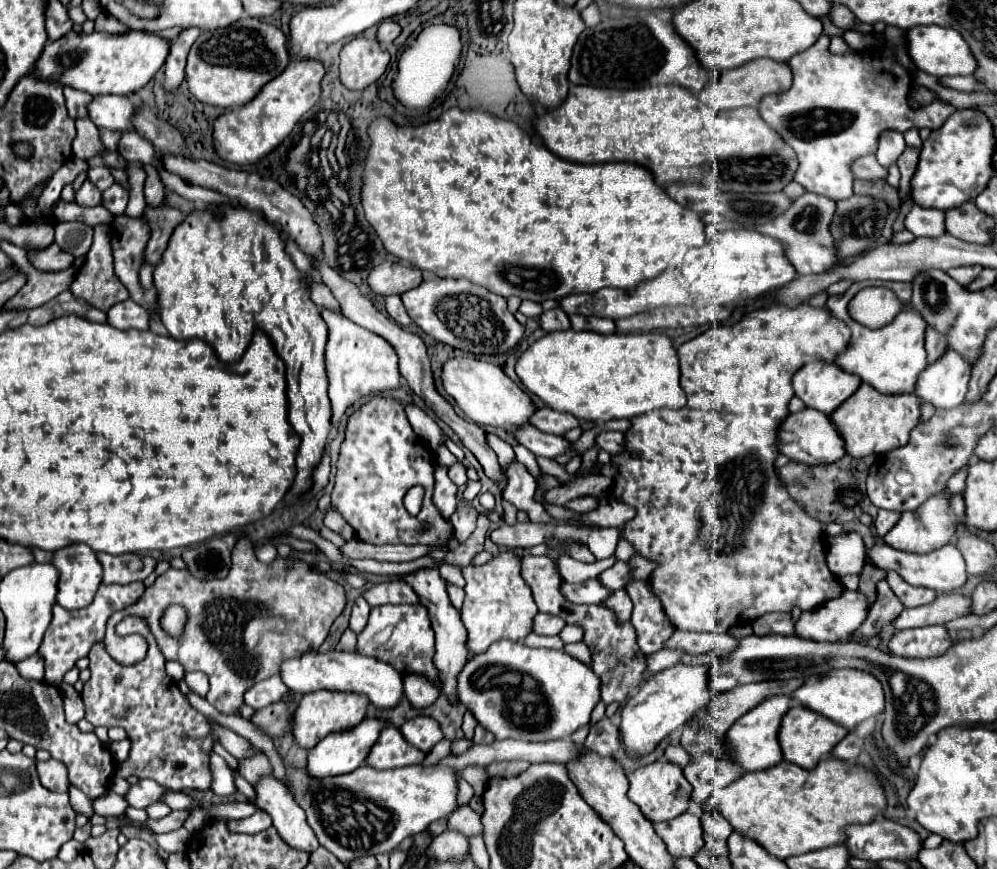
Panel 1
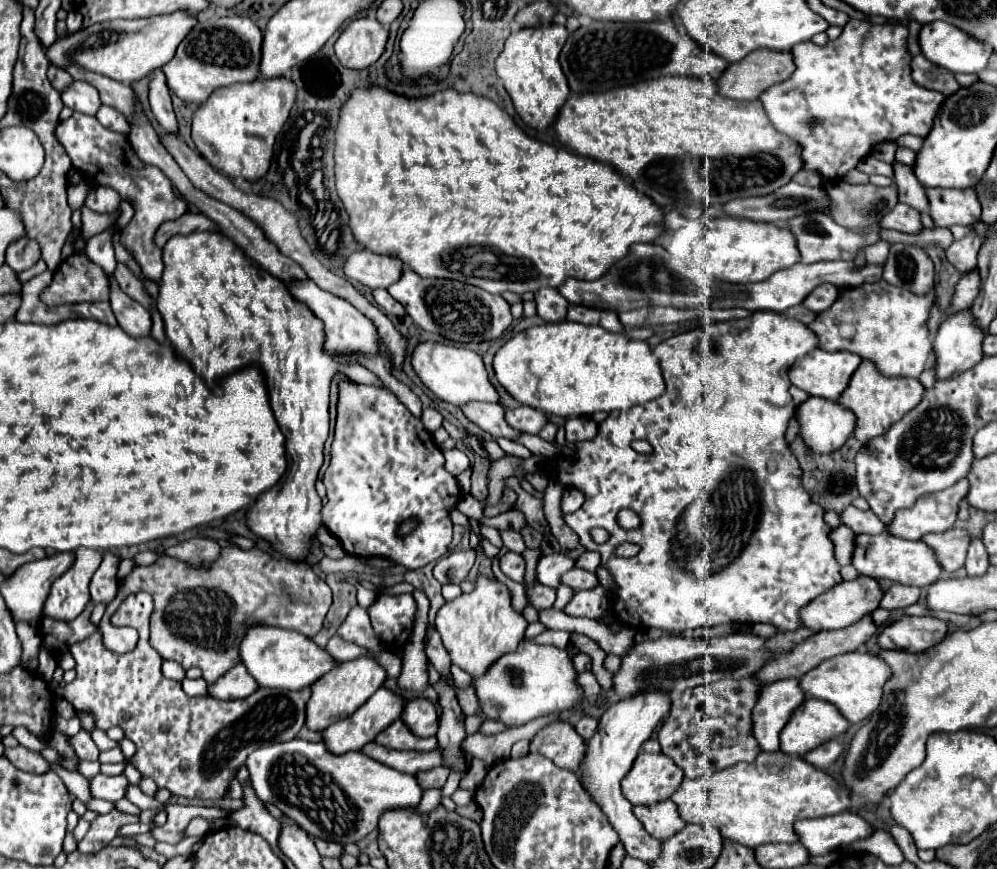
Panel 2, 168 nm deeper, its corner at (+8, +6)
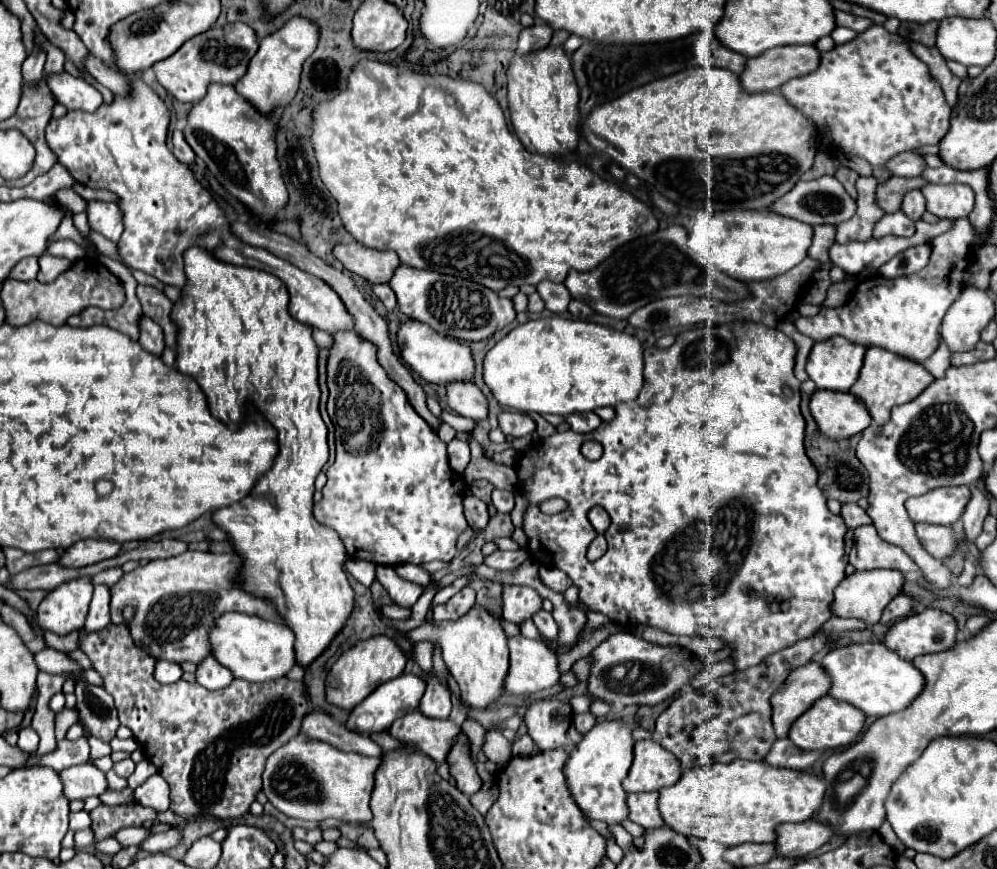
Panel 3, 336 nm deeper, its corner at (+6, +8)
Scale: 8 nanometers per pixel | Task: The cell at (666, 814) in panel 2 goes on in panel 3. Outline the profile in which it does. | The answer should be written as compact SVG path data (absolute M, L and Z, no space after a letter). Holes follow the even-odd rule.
M645 792L645 794L629 794L629 820L643 826L643 828L659 828L665 826L663 816L659 812L659 792Z

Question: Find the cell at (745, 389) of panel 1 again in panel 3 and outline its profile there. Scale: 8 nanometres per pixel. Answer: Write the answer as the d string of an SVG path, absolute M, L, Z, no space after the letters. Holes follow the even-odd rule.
M731 322L731 324L721 324L721 326L703 326L703 328L687 330L687 332L679 334L679 336L675 338L673 346L669 346L669 348L657 348L657 346L647 348L647 350L643 352L643 358L645 358L645 384L643 384L643 390L641 390L641 394L637 396L637 400L617 404L617 406L615 406L615 418L613 418L611 422L603 422L603 424L601 424L597 430L593 430L591 434L575 434L573 430L557 432L557 434L545 438L537 448L529 450L529 452L521 458L521 462L519 462L519 466L517 466L517 474L519 474L519 480L521 480L521 488L527 492L527 498L529 498L529 508L527 508L527 512L525 512L523 530L525 530L525 534L529 536L529 554L533 556L533 560L535 560L537 564L551 564L551 566L555 566L555 568L567 572L569 578L573 580L573 584L579 586L579 598L585 602L585 606L587 606L589 610L603 612L603 614L609 616L611 620L619 620L617 624L621 624L621 626L645 624L645 626L661 628L661 630L671 632L671 634L723 638L727 644L733 644L733 658L735 658L735 668L737 668L737 670L745 670L745 668L749 668L749 666L755 666L755 664L759 664L763 658L767 658L769 654L779 652L779 650L783 650L783 648L787 648L787 646L791 646L791 644L795 644L795 642L799 642L799 640L803 640L803 638L807 638L807 636L813 636L813 632L815 632L823 622L827 622L827 620L833 616L833 614L829 612L829 602L833 600L833 590L835 590L835 586L845 578L847 556L845 556L845 540L843 540L843 538L845 538L847 526L845 526L845 522L843 522L841 516L833 516L833 514L829 512L827 502L825 502L825 496L823 496L823 492L821 492L819 486L817 486L817 470L815 470L815 466L811 464L811 460L807 458L805 448L803 448L805 420L803 420L803 416L801 416L801 412L799 412L799 402L801 402L801 396L799 396L799 380L793 376L795 356L797 356L797 346L795 346L795 342L793 342L789 336L785 336L785 334L783 334L781 330L777 330L777 328L765 328L765 324L759 324L759 322ZM585 440L595 440L595 442L599 442L599 444L603 446L603 456L601 456L599 460L587 460L587 458L581 454L581 444L583 444ZM547 498L563 498L569 506L567 506L567 510L563 510L563 512L559 512L559 514L553 514L553 516L543 514L543 512L539 510L539 504L541 504L543 500L547 500ZM595 504L597 504L597 506L603 506L603 508L607 510L607 514L611 516L611 524L609 524L609 528L605 530L605 538L607 538L609 548L607 548L607 552L605 552L599 560L589 562L589 560L585 558L585 554L587 554L589 544L595 540L597 532L595 532L595 528L591 526L591 522L587 520L587 512L589 512Z

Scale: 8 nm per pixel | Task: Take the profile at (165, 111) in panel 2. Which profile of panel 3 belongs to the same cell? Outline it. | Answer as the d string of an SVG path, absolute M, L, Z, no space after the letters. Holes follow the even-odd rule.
M175 128L173 130L173 154L181 160L181 162L185 162L185 164L191 164L191 162L195 162L195 152L191 152L191 146L183 140L183 132L179 130L179 128Z

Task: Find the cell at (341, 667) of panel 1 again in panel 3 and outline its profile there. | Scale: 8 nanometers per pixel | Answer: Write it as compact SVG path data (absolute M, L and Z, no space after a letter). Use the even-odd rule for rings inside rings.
M239 612L223 614L223 618L219 618L215 628L211 630L213 656L223 666L227 666L235 678L247 682L269 682L287 676L295 666L293 642L295 634L285 624L269 622L259 616L249 616Z

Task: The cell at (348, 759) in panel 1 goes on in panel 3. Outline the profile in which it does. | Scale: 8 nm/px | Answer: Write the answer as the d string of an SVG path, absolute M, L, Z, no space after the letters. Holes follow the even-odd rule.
M401 674L397 676L395 680L389 680L387 684L375 688L375 692L371 692L371 696L367 696L367 700L359 702L351 714L349 714L349 720L345 722L347 730L355 730L355 732L363 732L363 734L377 734L377 732L383 732L383 730L389 730L391 724L399 718L399 716L405 716L405 714L411 714L417 706L419 706L419 700L425 692L425 680L423 678L417 678L413 674Z

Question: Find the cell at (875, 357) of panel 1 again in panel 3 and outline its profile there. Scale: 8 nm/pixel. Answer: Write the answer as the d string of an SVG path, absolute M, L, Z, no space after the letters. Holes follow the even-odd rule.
M967 218L953 222L945 234L931 242L931 262L917 274L885 280L879 274L865 278L857 284L851 300L839 308L821 308L819 314L795 320L801 334L813 338L815 342L843 336L865 348L879 346L883 350L895 352L897 356L925 362L939 344L939 326L947 308L961 294L963 272L969 264L969 252L975 244L975 232Z

